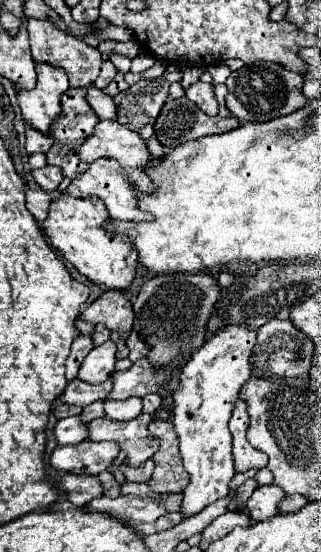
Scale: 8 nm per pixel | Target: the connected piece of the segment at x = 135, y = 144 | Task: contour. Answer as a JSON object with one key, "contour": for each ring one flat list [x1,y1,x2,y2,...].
{"contour":[[100,121,96,125,96,133,92,137,88,137,88,143,84,143,78,149,78,153,80,153,80,159,84,163,94,163,96,159,102,159,102,157,116,159,126,169,126,173,132,177,132,181,136,183,138,191,142,191,142,193,154,193,156,191,156,187,150,181,150,177,144,173,144,165,148,165,148,161,150,161,146,141,136,131,130,131,128,127,124,127,118,121]]}

